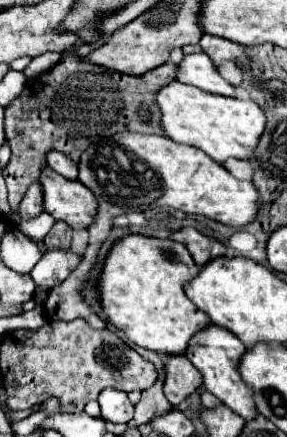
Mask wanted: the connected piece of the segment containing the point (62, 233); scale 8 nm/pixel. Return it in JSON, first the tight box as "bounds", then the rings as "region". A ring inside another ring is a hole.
{"bounds":[45,222,73,250],"region":[[[55,222],[51,232],[45,236],[45,246],[47,248],[63,248],[67,250],[71,246],[71,234],[73,230],[65,222]]]}

